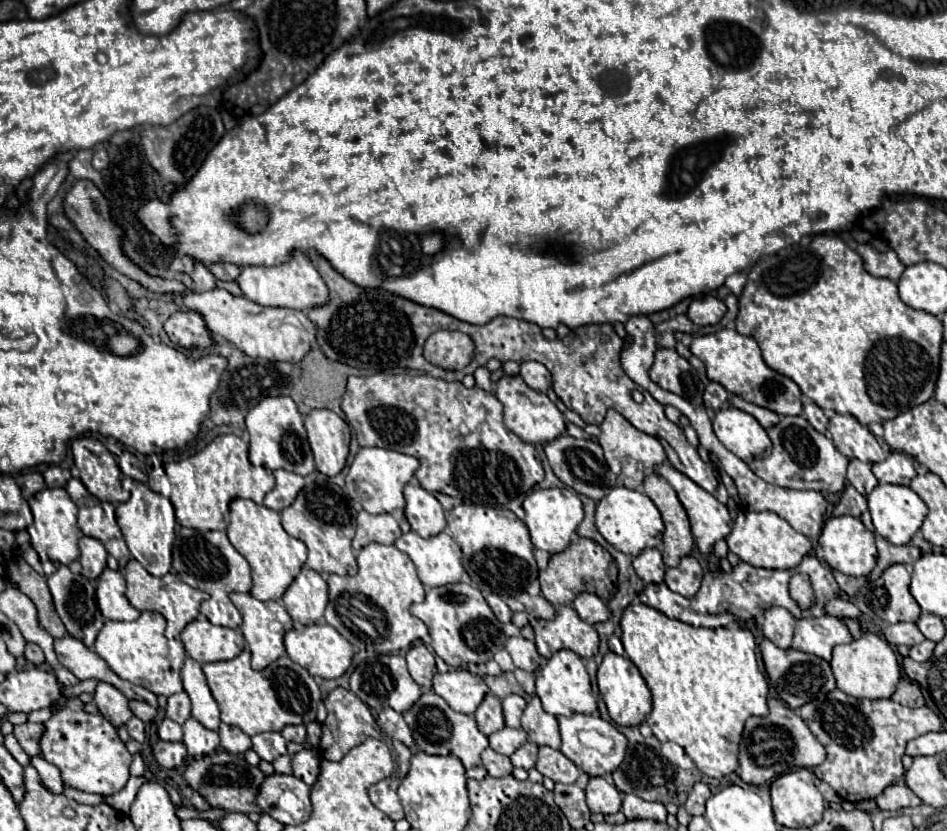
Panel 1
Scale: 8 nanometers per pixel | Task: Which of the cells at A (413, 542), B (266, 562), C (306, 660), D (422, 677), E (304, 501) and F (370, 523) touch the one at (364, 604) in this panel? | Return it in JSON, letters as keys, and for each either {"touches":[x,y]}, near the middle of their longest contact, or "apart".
{"A":{"touches":[413,563]},"B":"apart","C":{"touches":[340,633]},"D":{"touches":[414,643]},"E":{"touches":[347,574]},"F":{"touches":[375,542]}}

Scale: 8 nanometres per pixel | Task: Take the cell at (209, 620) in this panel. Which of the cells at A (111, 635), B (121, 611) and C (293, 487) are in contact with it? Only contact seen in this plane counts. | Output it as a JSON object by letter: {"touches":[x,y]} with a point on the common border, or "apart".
{"A":{"touches":[183,646]},"B":"apart","C":"apart"}

